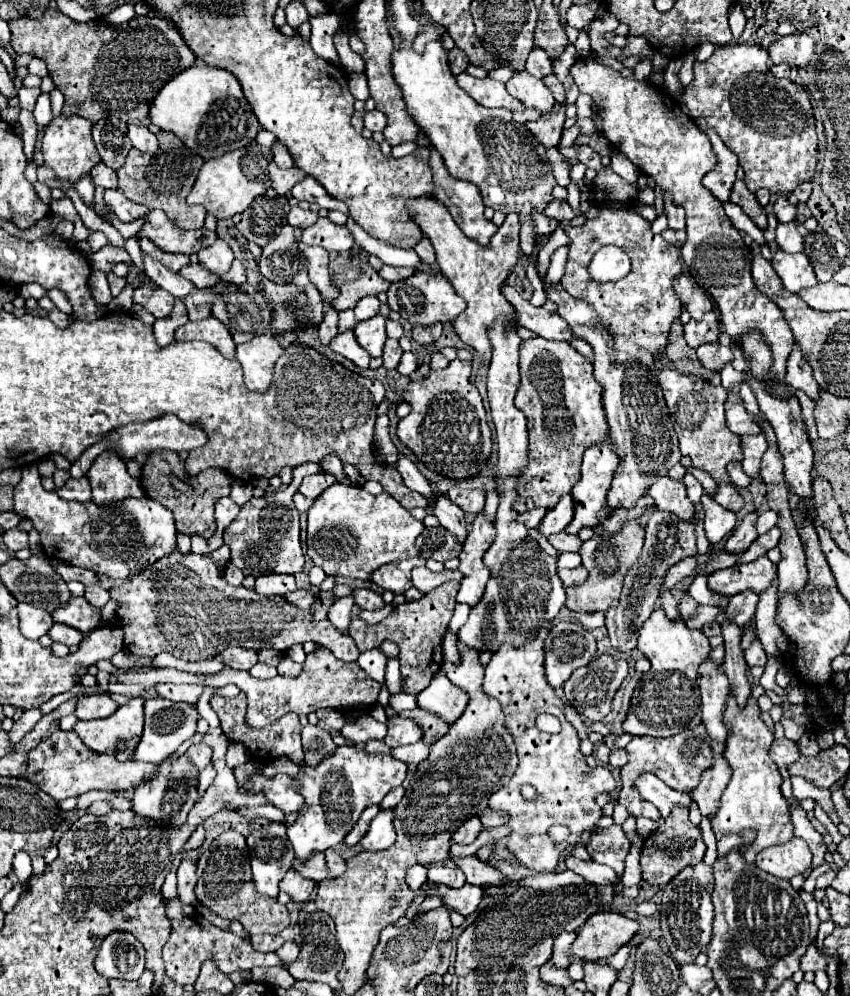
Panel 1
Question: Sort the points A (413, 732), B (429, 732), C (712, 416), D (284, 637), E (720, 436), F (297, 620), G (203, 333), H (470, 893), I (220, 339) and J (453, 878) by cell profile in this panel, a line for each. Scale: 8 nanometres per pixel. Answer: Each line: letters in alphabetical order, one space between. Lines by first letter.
A
B
C E
D F
G I
H
J

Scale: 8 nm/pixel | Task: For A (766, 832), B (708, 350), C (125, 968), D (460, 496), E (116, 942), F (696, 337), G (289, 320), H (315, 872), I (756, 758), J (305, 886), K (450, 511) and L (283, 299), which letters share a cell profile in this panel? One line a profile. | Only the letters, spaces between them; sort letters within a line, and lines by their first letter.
A I
B
C E
D
F
G L
H
J
K

